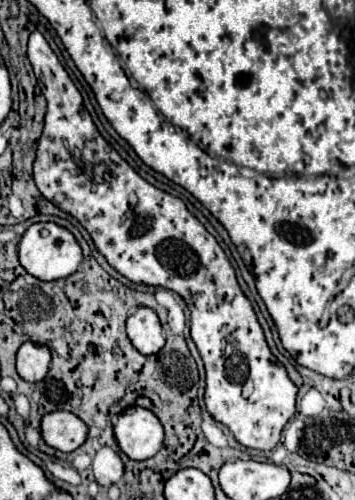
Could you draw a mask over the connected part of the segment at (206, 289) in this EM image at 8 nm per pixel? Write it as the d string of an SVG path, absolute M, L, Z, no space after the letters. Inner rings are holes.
M31 32L29 36L29 62L35 70L38 84L47 98L47 116L45 128L37 148L37 158L33 166L33 178L39 192L61 210L75 216L85 230L91 234L97 250L107 258L107 262L123 274L127 280L137 284L163 286L177 292L187 306L191 308L191 338L197 344L197 350L205 362L207 388L205 388L205 406L209 414L225 424L233 436L249 448L271 450L281 436L283 426L295 414L295 396L297 386L287 376L285 366L277 366L277 358L271 354L261 324L253 312L251 302L241 292L235 270L227 260L223 248L217 240L205 230L205 226L187 210L183 200L151 186L143 180L99 134L93 124L91 114L83 108L83 98L77 86L71 82L69 74L61 66L59 58L47 44L41 32ZM135 194L137 202L129 204L129 196Z

